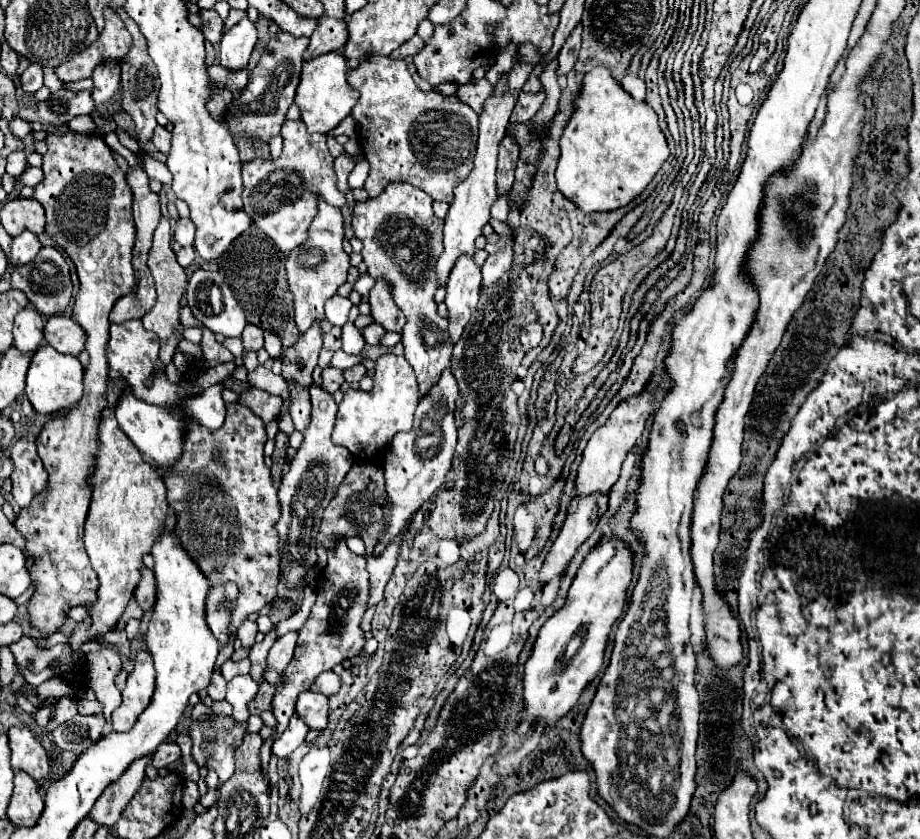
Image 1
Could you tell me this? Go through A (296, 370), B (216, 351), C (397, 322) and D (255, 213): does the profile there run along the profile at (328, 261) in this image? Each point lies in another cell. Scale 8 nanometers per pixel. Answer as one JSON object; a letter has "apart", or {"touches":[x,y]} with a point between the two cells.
{"A":{"touches":[310,327]},"B":"apart","C":"apart","D":{"touches":[312,221]}}

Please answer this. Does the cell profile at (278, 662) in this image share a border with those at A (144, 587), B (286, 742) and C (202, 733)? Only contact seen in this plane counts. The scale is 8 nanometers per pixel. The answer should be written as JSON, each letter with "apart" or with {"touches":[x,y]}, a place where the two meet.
{"A":"apart","B":"apart","C":"apart"}

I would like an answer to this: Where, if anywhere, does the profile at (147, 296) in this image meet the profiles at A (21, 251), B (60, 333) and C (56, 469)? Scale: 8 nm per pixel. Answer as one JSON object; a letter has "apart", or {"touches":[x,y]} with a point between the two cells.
{"A":"apart","B":"apart","C":{"touches":[118,300]}}

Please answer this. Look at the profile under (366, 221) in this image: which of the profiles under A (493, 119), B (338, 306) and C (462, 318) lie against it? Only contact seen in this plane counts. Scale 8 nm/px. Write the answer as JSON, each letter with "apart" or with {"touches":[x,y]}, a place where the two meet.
{"A":{"touches":[440,255]},"B":"apart","C":{"touches":[448,331]}}

